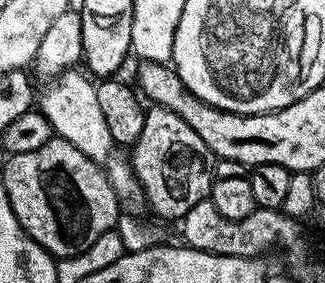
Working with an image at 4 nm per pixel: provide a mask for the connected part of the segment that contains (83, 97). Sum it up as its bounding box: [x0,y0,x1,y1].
[37,69,138,192]

